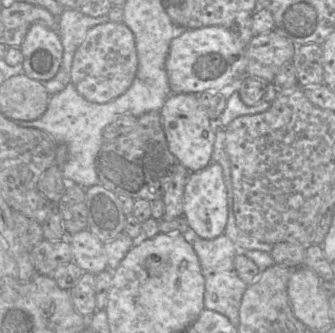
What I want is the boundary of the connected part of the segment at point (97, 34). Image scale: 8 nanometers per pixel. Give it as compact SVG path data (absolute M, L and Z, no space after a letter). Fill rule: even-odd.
M110 20L91 28L72 63L71 82L86 100L93 103L108 103L131 86L138 68L138 56L133 32L125 23L114 23Z

